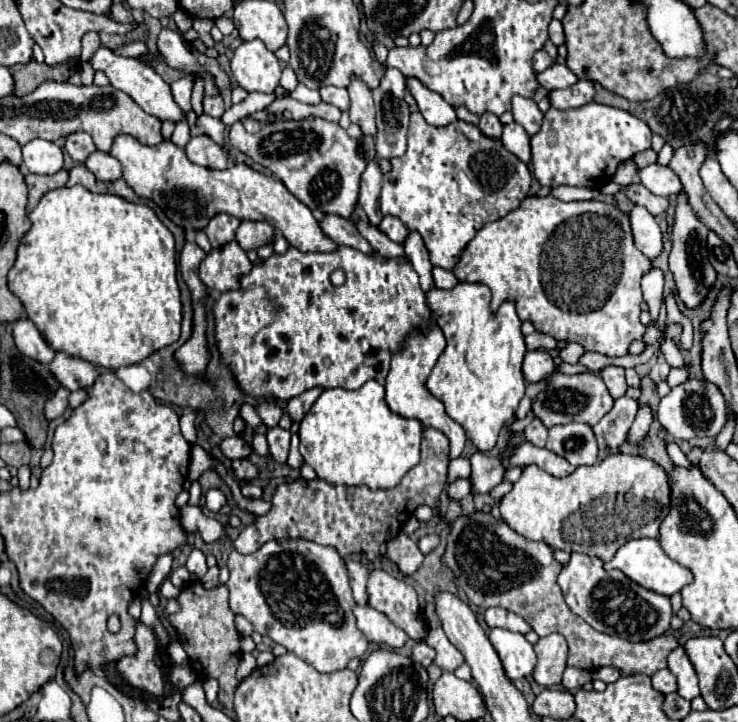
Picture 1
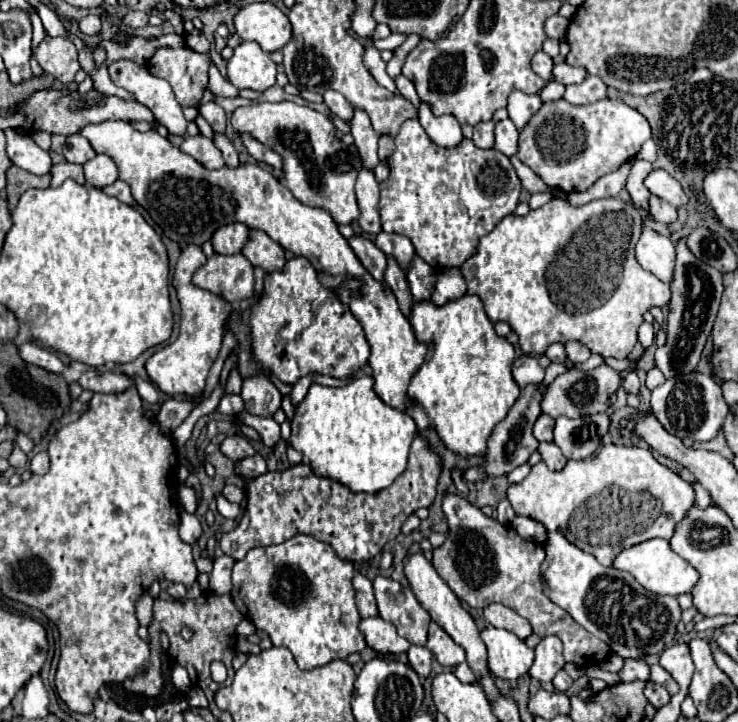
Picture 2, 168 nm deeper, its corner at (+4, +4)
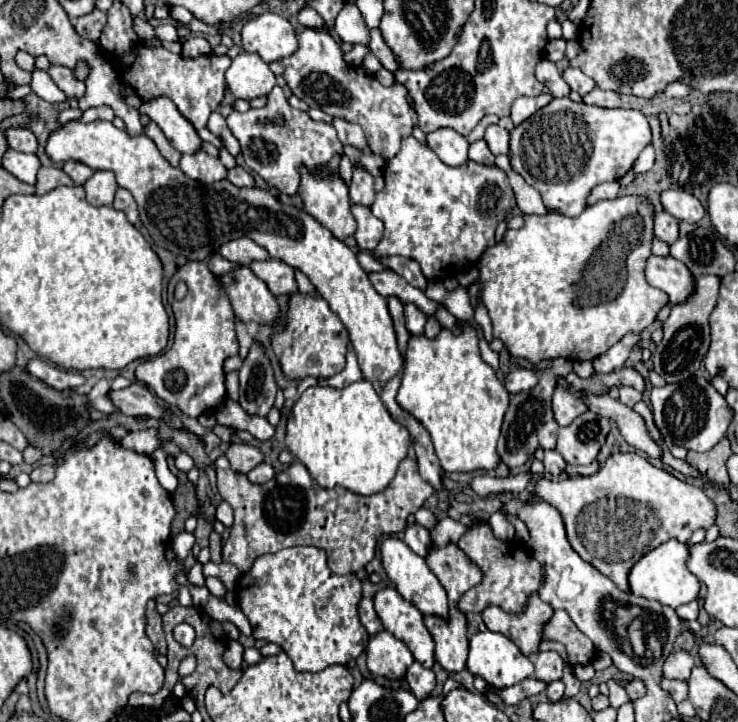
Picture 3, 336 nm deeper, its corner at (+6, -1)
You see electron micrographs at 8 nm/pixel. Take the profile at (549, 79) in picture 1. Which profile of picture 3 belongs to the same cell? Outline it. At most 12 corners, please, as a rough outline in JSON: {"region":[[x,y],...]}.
{"region":[[565,69],[563,79],[579,95],[597,87],[583,71]]}

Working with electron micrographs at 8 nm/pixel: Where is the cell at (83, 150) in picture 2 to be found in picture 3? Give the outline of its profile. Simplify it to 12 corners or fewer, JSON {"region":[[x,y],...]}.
{"region":[[67,161],[63,171],[75,185],[85,185],[93,169],[77,161]]}

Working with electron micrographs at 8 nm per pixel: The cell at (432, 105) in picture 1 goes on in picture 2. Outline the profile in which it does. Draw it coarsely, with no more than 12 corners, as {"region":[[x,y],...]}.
{"region":[[427,102],[419,122],[437,146],[453,148],[463,140],[451,114],[435,116]]}

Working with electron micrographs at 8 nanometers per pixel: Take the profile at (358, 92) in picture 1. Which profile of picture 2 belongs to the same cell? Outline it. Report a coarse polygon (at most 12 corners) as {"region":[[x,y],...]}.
{"region":[[365,110],[349,122],[363,166],[375,168],[377,132]]}

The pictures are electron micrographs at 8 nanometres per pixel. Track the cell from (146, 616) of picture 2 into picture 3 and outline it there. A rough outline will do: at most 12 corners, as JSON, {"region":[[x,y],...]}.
{"region":[[155,599],[147,603],[147,637],[165,655],[167,643]]}

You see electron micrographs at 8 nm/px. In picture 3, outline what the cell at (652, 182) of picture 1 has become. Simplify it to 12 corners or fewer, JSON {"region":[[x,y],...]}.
{"region":[[683,189],[661,193],[665,211],[679,221],[697,223],[701,201]]}

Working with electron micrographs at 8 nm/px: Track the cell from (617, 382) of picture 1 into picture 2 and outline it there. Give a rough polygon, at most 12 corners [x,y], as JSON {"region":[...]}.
{"region":[[607,358],[605,364],[621,372],[631,368],[635,370],[639,360],[615,360]]}

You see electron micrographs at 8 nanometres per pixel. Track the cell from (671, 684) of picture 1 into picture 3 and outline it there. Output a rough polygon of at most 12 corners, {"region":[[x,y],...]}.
{"region":[[663,679],[661,687],[675,703],[687,699],[687,681]]}

